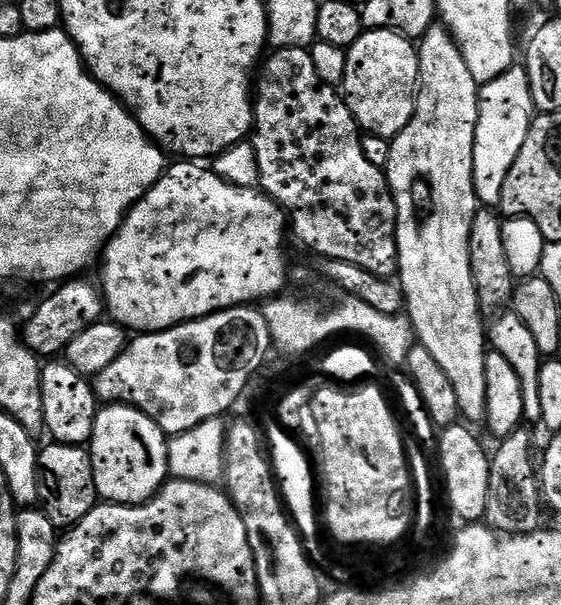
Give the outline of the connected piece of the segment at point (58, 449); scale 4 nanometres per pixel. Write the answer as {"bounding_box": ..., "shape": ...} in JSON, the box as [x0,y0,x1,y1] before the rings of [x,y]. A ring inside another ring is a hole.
{"bounding_box":[38,441,99,528],"shape":[[[55,441],[49,445],[43,445],[38,452],[38,501],[56,528],[69,528],[84,520],[84,516],[99,505],[92,460],[86,446],[69,446]]]}

